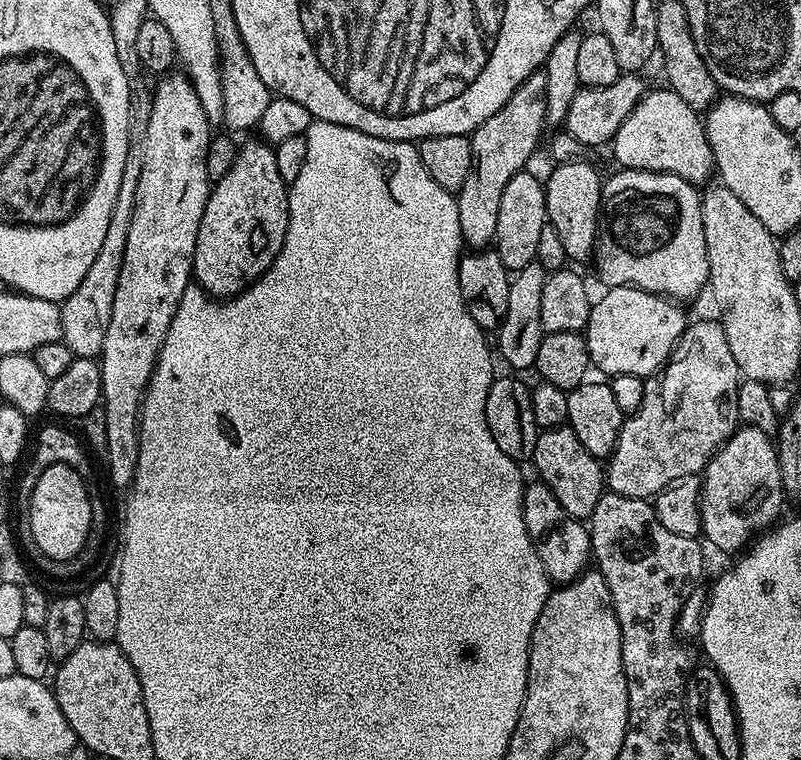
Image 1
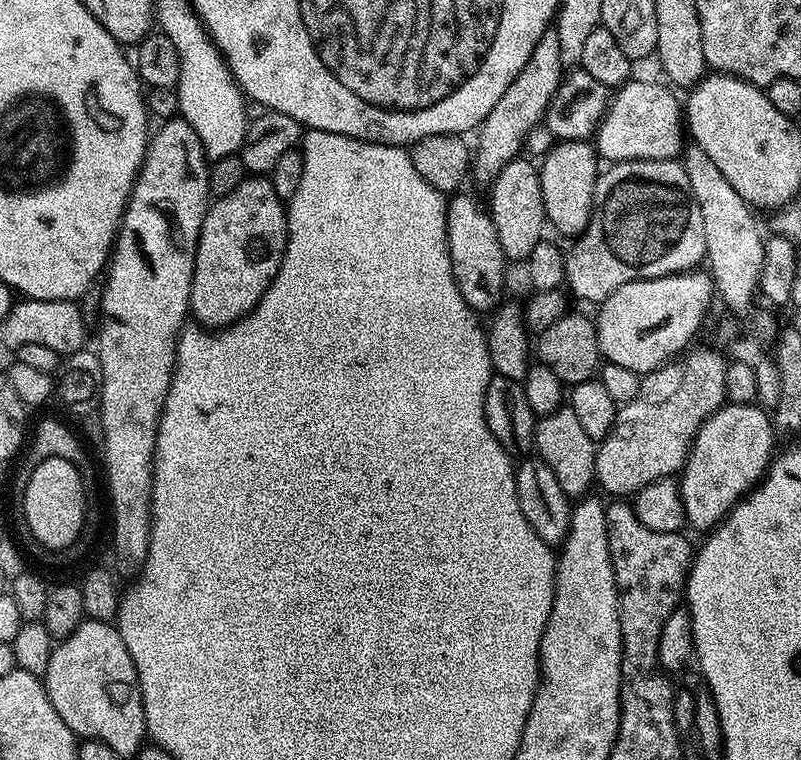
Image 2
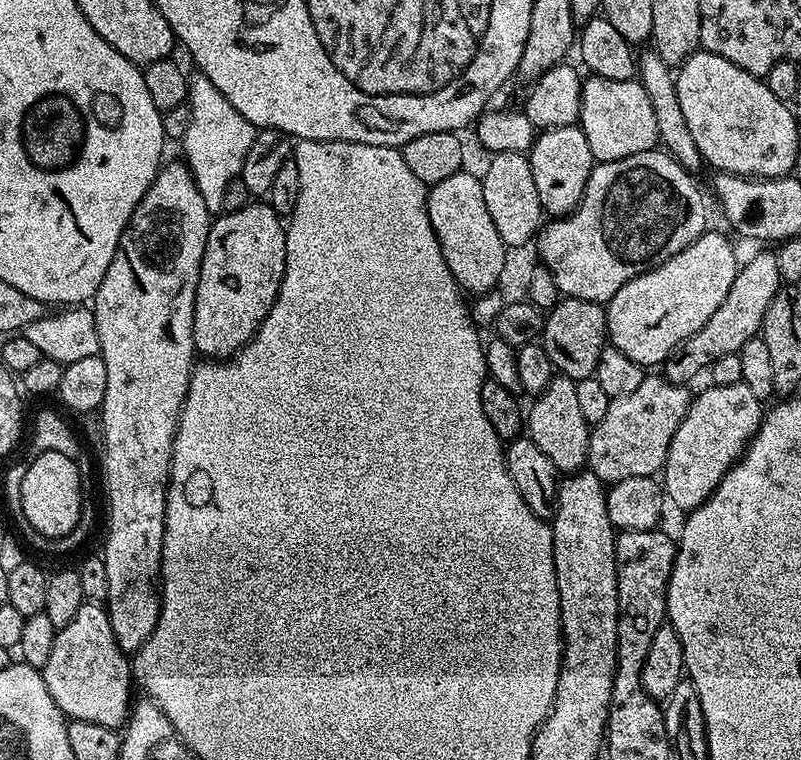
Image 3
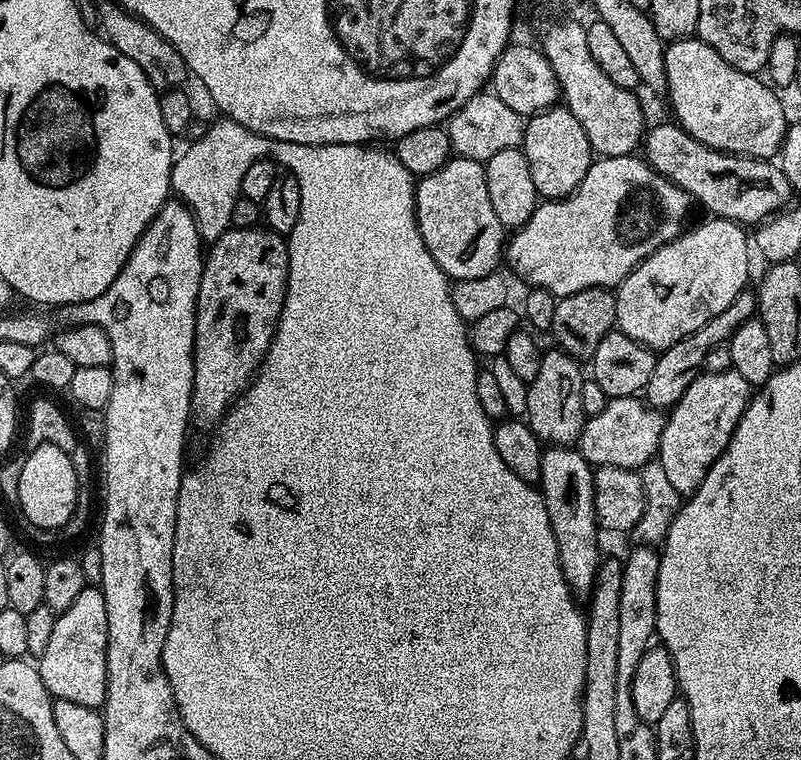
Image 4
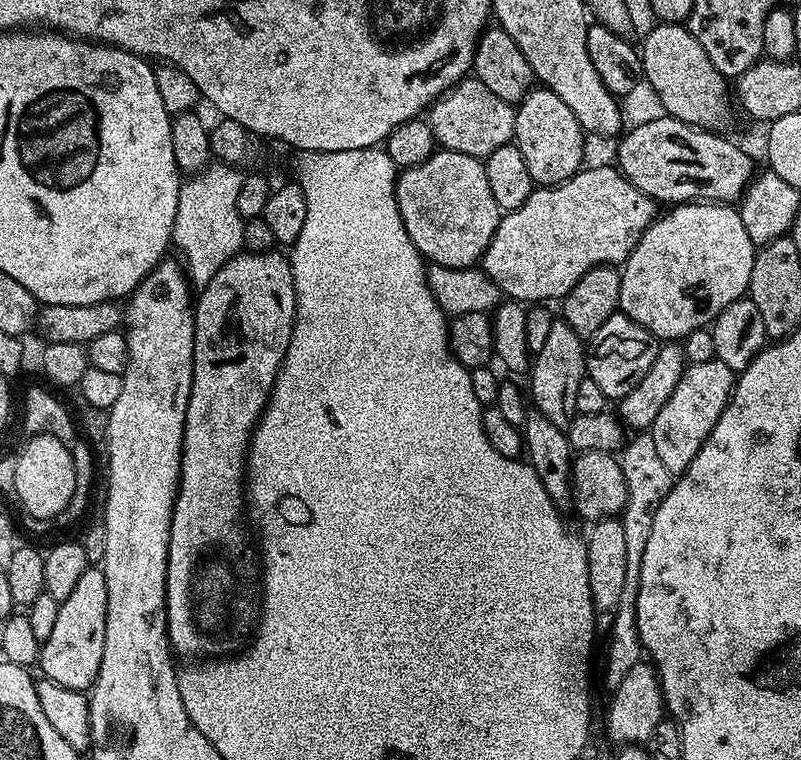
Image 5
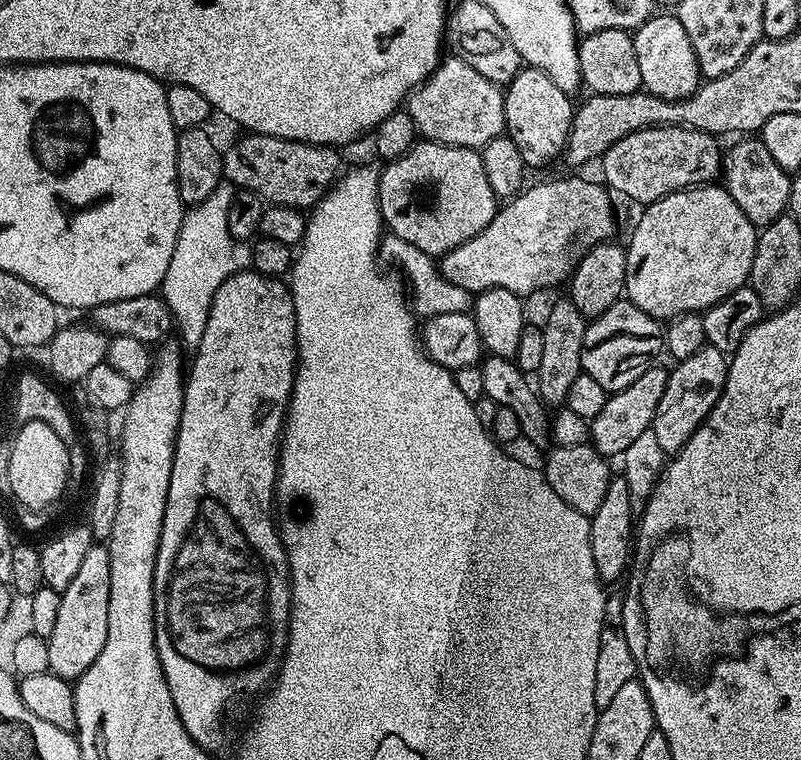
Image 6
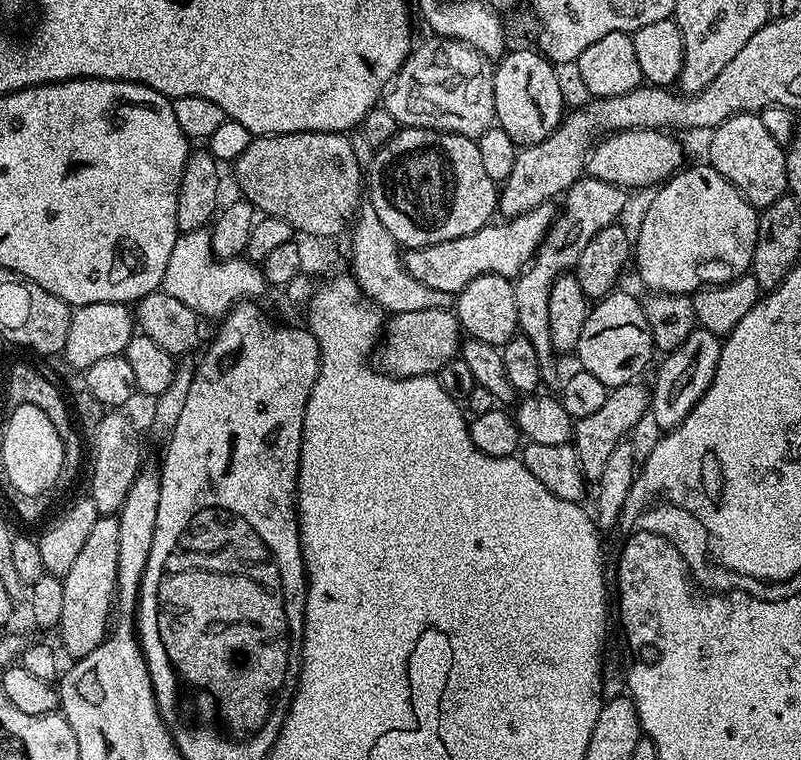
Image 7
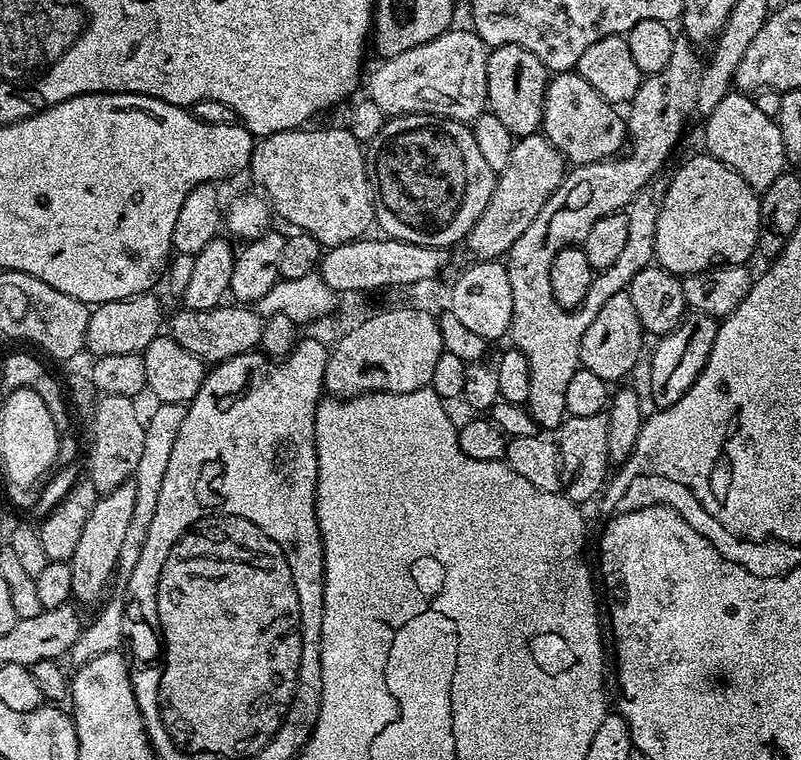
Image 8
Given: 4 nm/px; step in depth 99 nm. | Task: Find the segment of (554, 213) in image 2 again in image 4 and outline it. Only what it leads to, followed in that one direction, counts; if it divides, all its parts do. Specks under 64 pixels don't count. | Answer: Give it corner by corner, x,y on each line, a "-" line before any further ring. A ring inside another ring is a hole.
553,106
537,116
527,117
522,147
526,162
530,162
536,195
544,200
562,200
573,192
586,178
586,170
590,170
594,159
582,122
570,114
567,106

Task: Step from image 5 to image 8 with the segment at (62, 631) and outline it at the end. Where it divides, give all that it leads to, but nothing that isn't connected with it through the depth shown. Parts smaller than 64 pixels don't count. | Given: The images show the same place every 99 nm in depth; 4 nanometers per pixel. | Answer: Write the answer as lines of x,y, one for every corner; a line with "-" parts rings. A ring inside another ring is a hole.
132,482
118,486
118,490
105,492
101,495
100,501
94,506
90,513
90,519
86,522
86,527
82,529
82,535
78,546
74,549
74,554
70,561
72,566
72,600
81,600
84,604
99,605
105,599
104,587
109,587
116,571
118,554
121,553
121,545
125,541
126,530
130,528
130,518
133,517
135,504
135,486

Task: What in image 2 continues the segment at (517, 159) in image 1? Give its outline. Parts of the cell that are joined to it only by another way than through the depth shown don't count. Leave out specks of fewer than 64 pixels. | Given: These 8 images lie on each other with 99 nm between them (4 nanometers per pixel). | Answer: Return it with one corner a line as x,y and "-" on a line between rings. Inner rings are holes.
555,31
545,32
538,46
534,46
534,54
526,58
526,66
518,70
518,78
514,78
514,82
506,86
506,94
502,94
502,98
498,98
498,103
494,105
494,110
486,114
475,133
476,144
474,140
474,176
478,179
484,182
494,179
502,166
521,155
530,130
542,124
552,96
566,75
561,56

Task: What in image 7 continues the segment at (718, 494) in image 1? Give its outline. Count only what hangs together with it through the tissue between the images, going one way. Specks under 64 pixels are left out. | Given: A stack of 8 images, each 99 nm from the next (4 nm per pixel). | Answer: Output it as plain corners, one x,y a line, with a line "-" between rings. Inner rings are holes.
697,326
678,346
678,350
667,353
656,372
656,381
651,381
650,391
652,402
650,410
654,414
655,421
662,430
677,428
684,421
686,414
694,410
696,403
706,394
714,374
718,370
718,358
722,347
721,337
710,334
710,330

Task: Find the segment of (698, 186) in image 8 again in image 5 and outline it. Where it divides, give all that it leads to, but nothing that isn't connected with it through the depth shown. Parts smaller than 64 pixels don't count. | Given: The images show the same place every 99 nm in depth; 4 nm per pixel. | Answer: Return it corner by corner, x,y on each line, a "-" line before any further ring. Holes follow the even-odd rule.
689,202
669,207
665,212
668,212
665,216
663,213
652,221
622,265
622,294
618,308
638,322
638,326
650,330
657,341
680,342
694,330
708,328
716,315
730,306
730,302
747,293
758,248
750,242
750,234
746,234
746,226
742,226
742,218
735,207

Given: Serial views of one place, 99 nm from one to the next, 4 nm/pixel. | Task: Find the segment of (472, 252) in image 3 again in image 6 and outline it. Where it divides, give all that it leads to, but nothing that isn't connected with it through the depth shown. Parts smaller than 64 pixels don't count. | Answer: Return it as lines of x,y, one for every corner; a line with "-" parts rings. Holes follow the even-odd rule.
421,139
413,144
405,156
387,161
380,172
380,219
387,231
405,239
428,256
439,258
450,250
470,242
474,234
486,230
494,218
498,198
490,190
486,178
486,166
482,166
480,152
474,148
459,148
458,145
440,144
438,141

